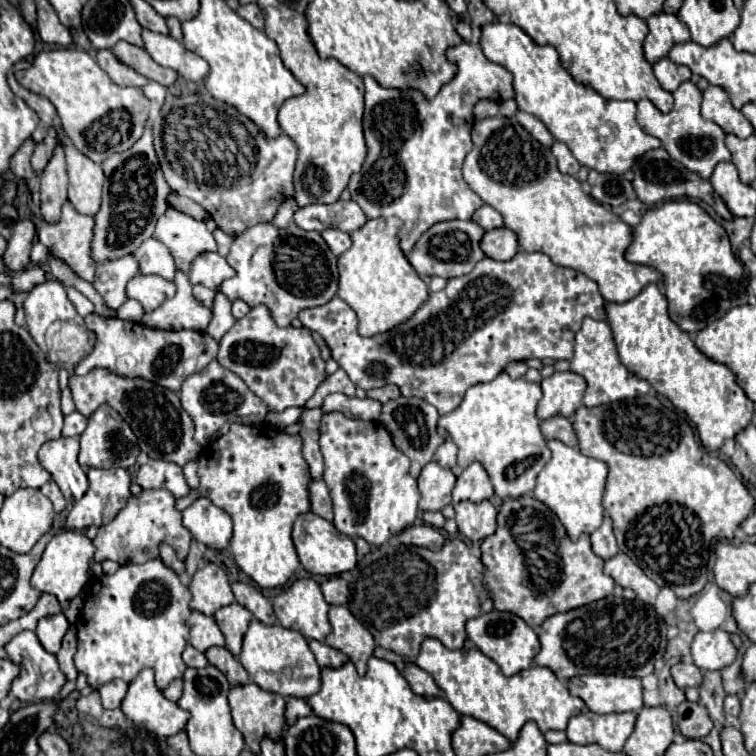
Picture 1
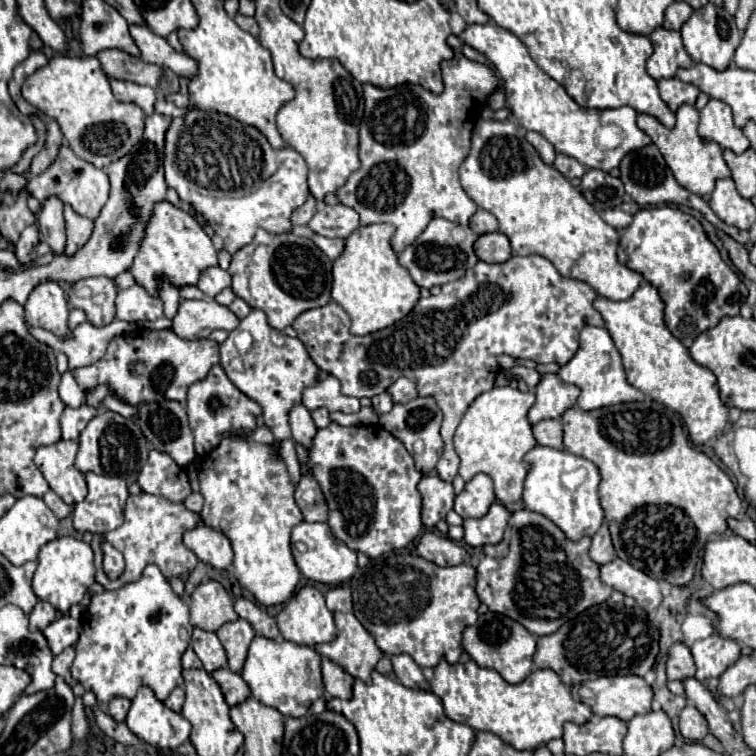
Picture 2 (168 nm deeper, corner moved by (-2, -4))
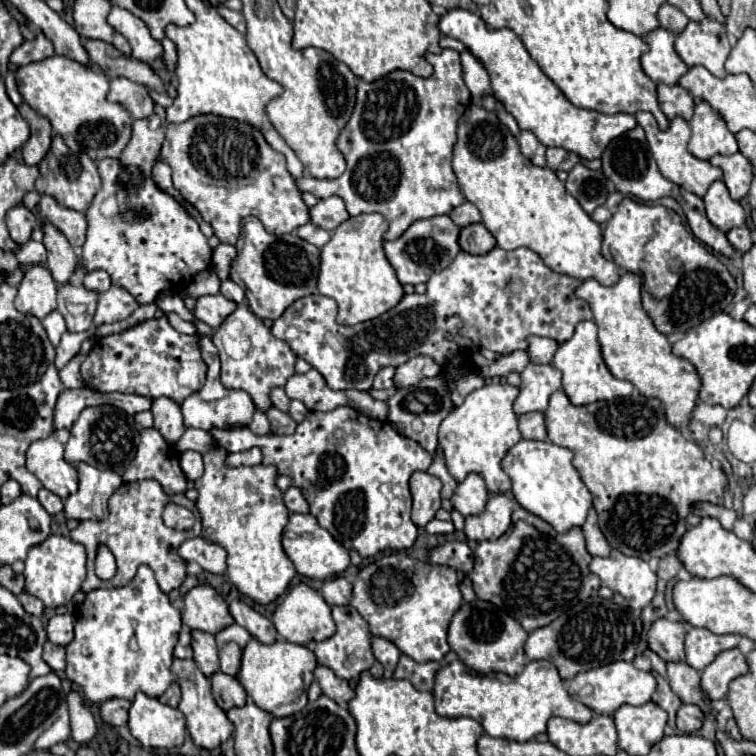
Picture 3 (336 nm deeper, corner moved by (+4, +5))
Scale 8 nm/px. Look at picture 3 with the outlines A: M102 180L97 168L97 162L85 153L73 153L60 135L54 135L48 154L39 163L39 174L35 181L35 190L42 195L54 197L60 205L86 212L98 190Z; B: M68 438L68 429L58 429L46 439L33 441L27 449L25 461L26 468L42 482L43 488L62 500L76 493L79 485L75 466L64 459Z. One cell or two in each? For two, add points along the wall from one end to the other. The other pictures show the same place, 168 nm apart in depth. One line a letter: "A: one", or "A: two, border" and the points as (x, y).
A: one
B: one

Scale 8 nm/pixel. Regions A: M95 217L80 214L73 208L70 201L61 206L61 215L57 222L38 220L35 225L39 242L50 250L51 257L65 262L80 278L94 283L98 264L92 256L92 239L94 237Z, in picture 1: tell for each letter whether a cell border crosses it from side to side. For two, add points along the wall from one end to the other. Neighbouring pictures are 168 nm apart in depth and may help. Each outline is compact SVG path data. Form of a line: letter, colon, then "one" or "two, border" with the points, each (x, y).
A: one

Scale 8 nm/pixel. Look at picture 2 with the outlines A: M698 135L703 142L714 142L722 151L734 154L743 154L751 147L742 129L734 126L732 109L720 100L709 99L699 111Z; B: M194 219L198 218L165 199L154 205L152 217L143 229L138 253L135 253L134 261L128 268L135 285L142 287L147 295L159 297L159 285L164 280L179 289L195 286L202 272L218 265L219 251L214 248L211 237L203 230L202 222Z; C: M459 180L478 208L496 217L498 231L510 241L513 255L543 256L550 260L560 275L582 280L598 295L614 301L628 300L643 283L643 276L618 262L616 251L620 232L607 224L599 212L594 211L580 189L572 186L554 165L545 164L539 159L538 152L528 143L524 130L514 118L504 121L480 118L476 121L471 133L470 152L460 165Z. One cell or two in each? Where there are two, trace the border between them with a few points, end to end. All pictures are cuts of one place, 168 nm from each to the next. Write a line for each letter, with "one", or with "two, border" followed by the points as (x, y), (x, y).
A: one
B: one
C: one

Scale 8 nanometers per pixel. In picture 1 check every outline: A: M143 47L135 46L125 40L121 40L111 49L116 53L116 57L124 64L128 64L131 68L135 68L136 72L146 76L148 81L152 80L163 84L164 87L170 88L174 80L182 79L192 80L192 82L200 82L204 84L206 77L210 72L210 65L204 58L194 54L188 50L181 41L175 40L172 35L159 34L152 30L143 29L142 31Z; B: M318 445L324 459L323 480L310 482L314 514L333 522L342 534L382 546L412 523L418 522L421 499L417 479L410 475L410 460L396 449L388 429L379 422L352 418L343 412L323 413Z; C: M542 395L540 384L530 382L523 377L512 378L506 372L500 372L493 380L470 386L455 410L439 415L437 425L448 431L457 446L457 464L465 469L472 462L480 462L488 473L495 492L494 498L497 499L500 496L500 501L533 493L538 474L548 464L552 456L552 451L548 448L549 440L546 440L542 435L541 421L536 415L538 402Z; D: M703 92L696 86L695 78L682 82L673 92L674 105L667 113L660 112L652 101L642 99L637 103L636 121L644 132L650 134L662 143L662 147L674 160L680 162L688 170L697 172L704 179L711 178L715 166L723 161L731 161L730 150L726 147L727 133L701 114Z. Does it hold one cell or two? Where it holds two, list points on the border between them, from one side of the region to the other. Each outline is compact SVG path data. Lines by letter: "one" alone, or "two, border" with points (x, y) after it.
A: two, border (142, 47), (158, 63), (170, 67), (178, 78)
B: two, border (323, 480), (332, 502), (333, 521)
C: one
D: one

